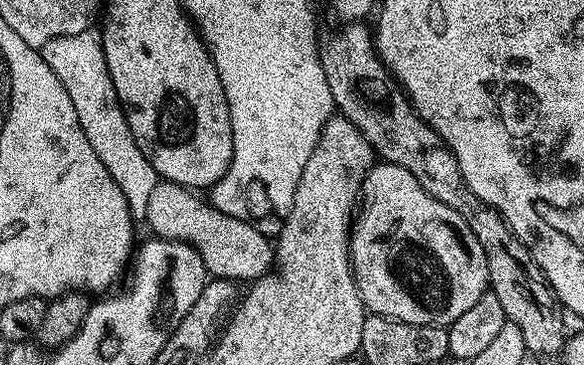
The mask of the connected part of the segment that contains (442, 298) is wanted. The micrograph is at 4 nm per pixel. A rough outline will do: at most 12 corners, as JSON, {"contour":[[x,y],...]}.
{"contour":[[384,160],[349,236],[369,314],[448,328],[489,290],[467,220]]}

